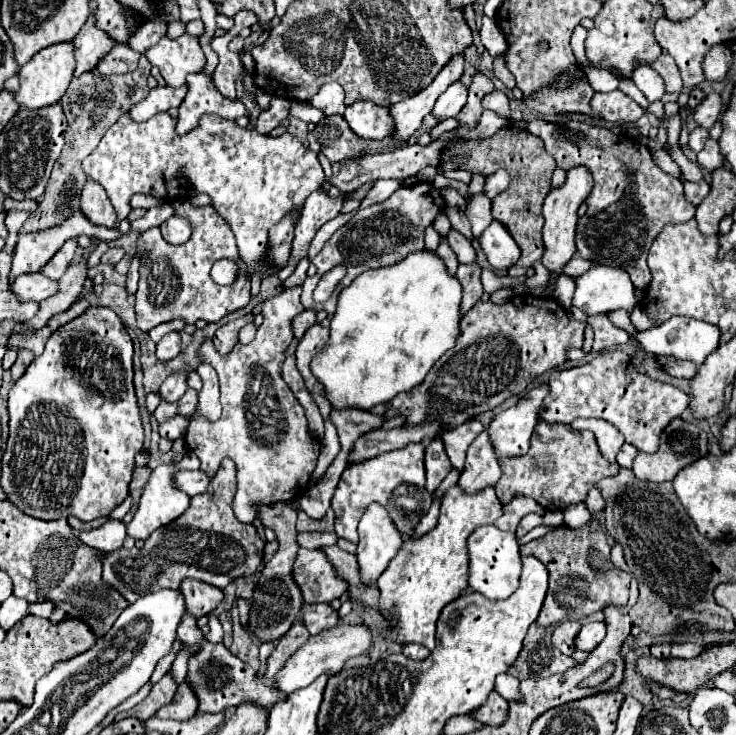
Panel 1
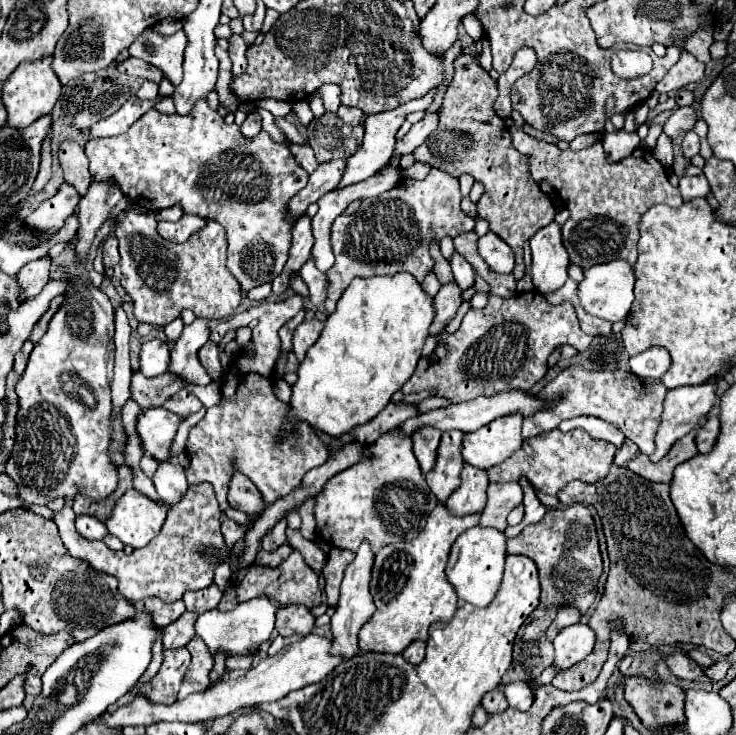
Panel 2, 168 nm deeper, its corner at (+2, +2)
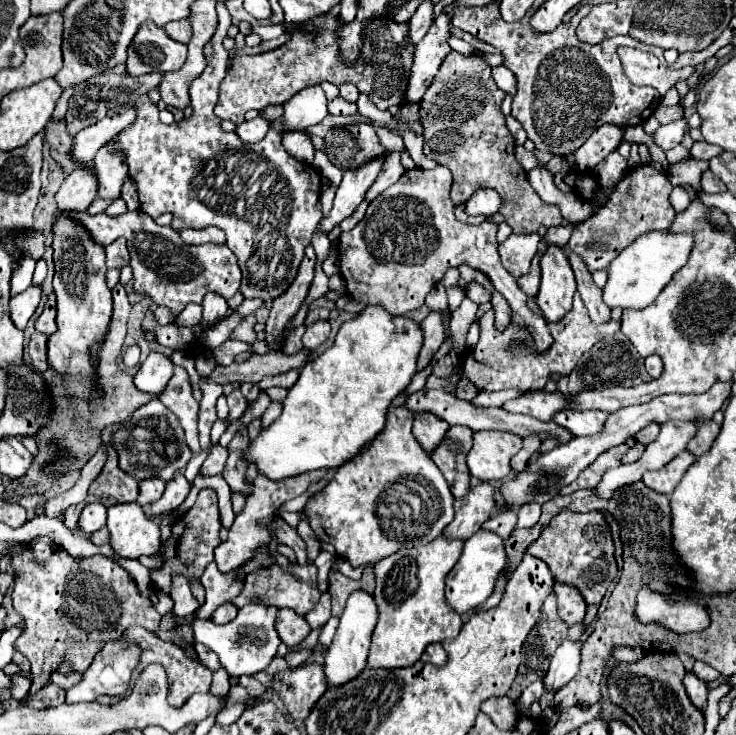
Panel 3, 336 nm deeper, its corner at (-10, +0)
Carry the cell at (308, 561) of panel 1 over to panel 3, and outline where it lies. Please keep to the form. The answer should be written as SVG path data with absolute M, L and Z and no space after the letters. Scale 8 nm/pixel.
M290 564L290 566L270 566L268 570L258 570L256 574L248 574L246 586L242 592L232 600L236 608L242 608L246 602L256 602L264 606L278 606L278 608L290 608L296 614L304 616L310 612L320 598L320 592L316 588L316 566L300 566L300 564Z

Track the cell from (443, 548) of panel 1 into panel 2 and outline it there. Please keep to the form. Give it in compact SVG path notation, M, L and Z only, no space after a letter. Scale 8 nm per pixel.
M438 504L428 516L426 528L410 542L388 544L376 554L372 568L370 592L374 596L376 612L360 630L360 648L368 652L400 654L412 640L428 640L432 622L446 622L458 608L456 588L446 578L446 564L454 540L468 528L476 526L482 512L468 516L454 516L446 504Z

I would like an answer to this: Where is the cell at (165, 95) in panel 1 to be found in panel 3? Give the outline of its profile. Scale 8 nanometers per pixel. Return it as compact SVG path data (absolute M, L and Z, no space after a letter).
M126 110L124 114L112 116L112 118L104 118L98 120L96 124L80 130L70 146L70 158L78 164L82 162L92 162L92 158L96 156L98 148L104 146L112 136L116 136L120 130L124 130L124 126L132 124L132 118L136 118L134 110Z

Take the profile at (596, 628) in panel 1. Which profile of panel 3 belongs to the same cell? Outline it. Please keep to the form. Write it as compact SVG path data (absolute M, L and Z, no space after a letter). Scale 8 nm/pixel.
M564 640L554 656L550 658L550 666L548 666L548 672L544 676L544 694L540 696L538 704L542 708L548 708L552 704L552 694L556 694L564 684L568 684L576 672L578 672L578 666L580 666L580 650L582 650L582 644L580 642L572 642L572 640Z

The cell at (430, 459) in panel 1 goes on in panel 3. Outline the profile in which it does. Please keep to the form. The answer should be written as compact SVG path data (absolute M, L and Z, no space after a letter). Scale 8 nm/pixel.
M418 412L414 414L414 438L420 442L420 446L428 452L434 450L434 446L440 444L440 438L444 438L444 432L448 430L448 422L438 418L430 412Z

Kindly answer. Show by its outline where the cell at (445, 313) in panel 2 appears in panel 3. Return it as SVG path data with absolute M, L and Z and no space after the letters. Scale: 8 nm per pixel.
M430 312L428 318L420 324L422 334L424 334L424 342L416 360L416 372L424 370L432 356L436 354L436 350L444 344L444 328L442 328L442 314L440 312Z

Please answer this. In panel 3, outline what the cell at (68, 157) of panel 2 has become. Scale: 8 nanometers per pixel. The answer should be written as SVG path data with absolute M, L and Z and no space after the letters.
M50 120L44 128L44 140L48 142L50 148L50 156L62 166L62 170L66 174L70 174L74 168L72 162L68 162L68 146L72 142L72 136L66 132L66 122L64 120Z

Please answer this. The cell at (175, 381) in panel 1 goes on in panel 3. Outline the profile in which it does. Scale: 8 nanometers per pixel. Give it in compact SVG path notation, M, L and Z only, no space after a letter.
M208 292L202 300L202 308L204 308L204 322L216 322L228 310L228 304L220 294Z

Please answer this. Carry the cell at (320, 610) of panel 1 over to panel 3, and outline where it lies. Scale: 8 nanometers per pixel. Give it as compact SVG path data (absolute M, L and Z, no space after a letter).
M278 610L278 614L276 614L276 632L278 632L280 640L286 646L294 646L294 644L302 642L308 636L310 626L302 616L292 614L292 610Z

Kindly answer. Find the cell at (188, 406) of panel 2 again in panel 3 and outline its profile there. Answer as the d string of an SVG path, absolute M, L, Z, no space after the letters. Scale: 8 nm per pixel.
M174 366L172 380L168 382L166 390L158 398L166 408L170 408L182 422L182 428L186 432L186 442L194 454L198 454L202 448L198 444L198 428L196 428L196 406L198 402L192 396L189 376L186 370L180 366Z

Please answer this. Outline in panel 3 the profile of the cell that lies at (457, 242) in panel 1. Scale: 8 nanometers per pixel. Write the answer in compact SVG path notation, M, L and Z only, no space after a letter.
M472 282L472 286L468 286L468 294L466 294L472 302L476 302L476 304L486 304L486 302L490 302L492 300L492 294L486 290L486 288L482 288L482 286L478 286L476 282Z

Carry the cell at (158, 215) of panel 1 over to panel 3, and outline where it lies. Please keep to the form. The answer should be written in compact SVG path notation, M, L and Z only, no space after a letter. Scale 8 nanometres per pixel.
M84 166L76 168L72 174L66 176L64 184L56 194L58 210L86 210L96 198L96 190L98 190L96 172Z

